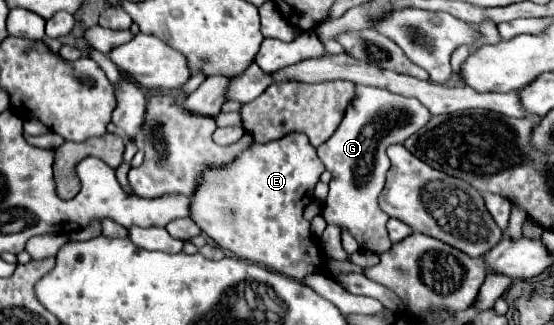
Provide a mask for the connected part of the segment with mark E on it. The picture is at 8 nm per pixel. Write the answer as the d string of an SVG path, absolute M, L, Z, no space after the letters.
M301 132L267 144L253 144L227 168L205 174L201 188L193 196L191 220L223 250L231 250L247 262L261 264L295 280L325 272L321 244L303 218L303 208L313 202L313 190L323 170L317 150Z

